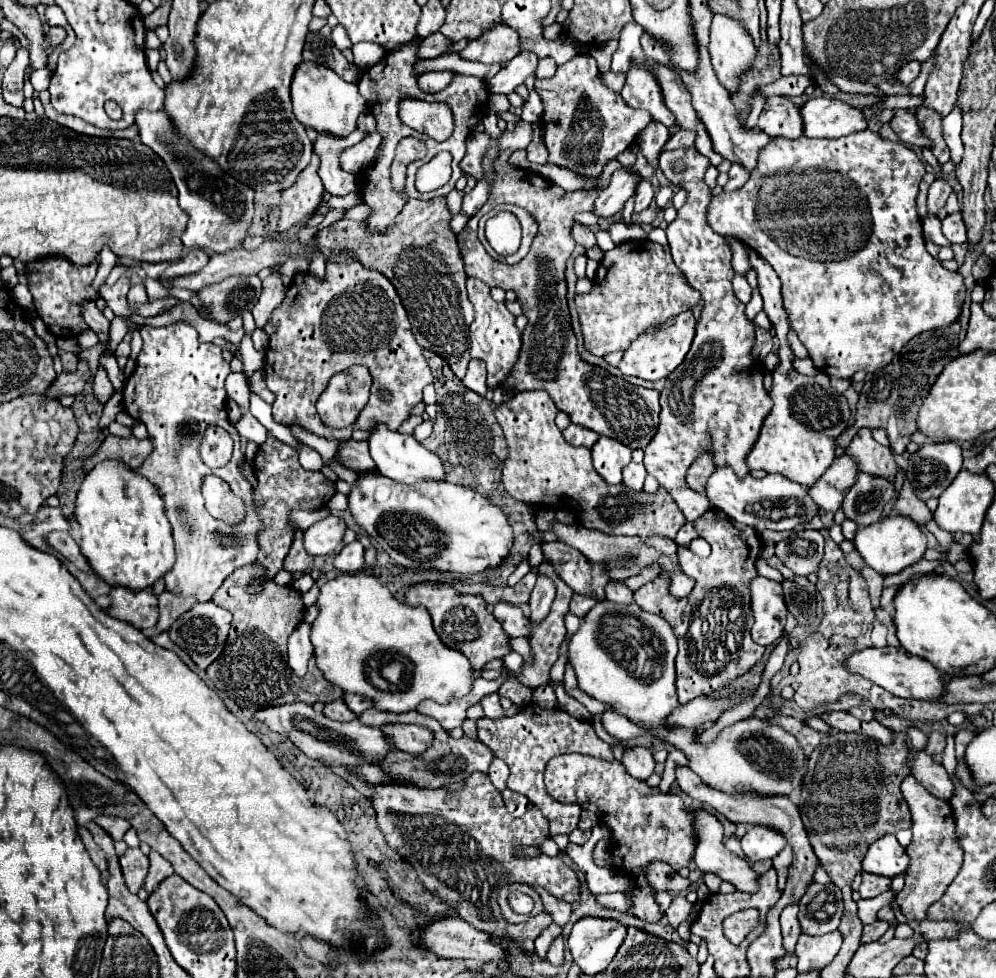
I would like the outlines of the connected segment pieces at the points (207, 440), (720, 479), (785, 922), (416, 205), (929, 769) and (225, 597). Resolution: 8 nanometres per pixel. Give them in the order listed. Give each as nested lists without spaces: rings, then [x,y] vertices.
[[[208,427],[202,435],[202,460],[211,469],[221,468],[232,457],[232,439],[220,427]]]
[[[722,467],[716,469],[708,479],[706,491],[716,509],[724,511],[742,525],[754,527],[756,531],[794,531],[800,525],[808,525],[818,513],[818,505],[808,495],[808,487],[802,487],[800,483],[794,483],[782,475],[766,475],[764,479],[754,479],[748,475],[746,479],[738,479],[730,467]]]
[[[788,905],[780,915],[780,929],[782,929],[782,943],[786,953],[794,953],[796,941],[800,937],[800,925],[798,925],[798,905]]]
[[[446,197],[432,201],[410,199],[386,231],[370,233],[366,223],[342,219],[318,231],[316,247],[326,261],[332,261],[336,253],[344,251],[364,267],[386,275],[386,279],[394,283],[402,305],[410,315],[412,333],[418,345],[446,359],[454,375],[462,379],[470,363],[468,327],[474,321],[474,311],[466,295],[464,263],[456,235],[450,231],[450,219],[452,215],[446,207]]]
[[[910,751],[910,761],[912,761],[912,775],[924,785],[928,787],[938,799],[950,801],[956,793],[956,787],[950,779],[950,775],[946,773],[946,769],[942,765],[936,765],[930,755],[926,751]]]
[[[256,563],[236,569],[212,597],[216,605],[228,609],[234,615],[222,655],[206,669],[216,691],[224,691],[230,699],[236,701],[238,707],[252,711],[294,701],[314,705],[316,701],[330,703],[334,699],[340,699],[344,691],[326,681],[316,663],[308,665],[306,677],[290,675],[286,663],[286,609],[302,609],[302,595],[290,585],[280,587],[274,581],[264,581],[262,593],[250,595],[246,593],[246,585],[254,581],[256,573],[262,573],[262,567]]]

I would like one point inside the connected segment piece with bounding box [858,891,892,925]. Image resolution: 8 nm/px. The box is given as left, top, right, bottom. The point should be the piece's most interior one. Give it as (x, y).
(867, 910)

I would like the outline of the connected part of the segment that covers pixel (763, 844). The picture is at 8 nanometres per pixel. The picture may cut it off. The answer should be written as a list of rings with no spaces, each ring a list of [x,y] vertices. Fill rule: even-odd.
[[[752,827],[742,837],[742,851],[750,861],[766,861],[774,859],[786,845],[784,835],[768,829],[768,827]]]

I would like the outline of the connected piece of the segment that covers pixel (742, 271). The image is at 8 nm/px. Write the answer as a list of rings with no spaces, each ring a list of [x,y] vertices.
[[[726,237],[726,241],[728,241],[728,245],[730,245],[730,249],[732,249],[732,267],[734,267],[734,271],[738,273],[738,275],[744,275],[746,277],[746,273],[748,273],[748,269],[750,269],[750,265],[748,265],[748,255],[746,255],[746,249],[738,243],[738,241],[732,241],[732,239],[728,239]]]

